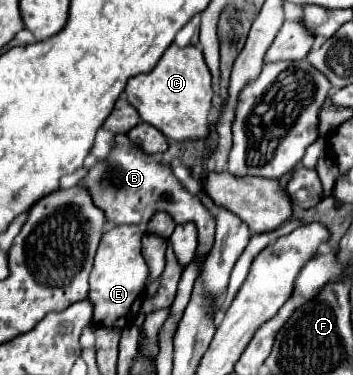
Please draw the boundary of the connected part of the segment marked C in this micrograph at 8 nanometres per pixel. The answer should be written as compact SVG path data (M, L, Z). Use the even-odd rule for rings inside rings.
M171 44L159 64L149 74L139 74L129 78L125 86L127 100L135 106L141 120L161 130L171 140L185 138L207 138L207 116L211 110L213 88L211 72L203 60L203 52L197 46L179 48Z

